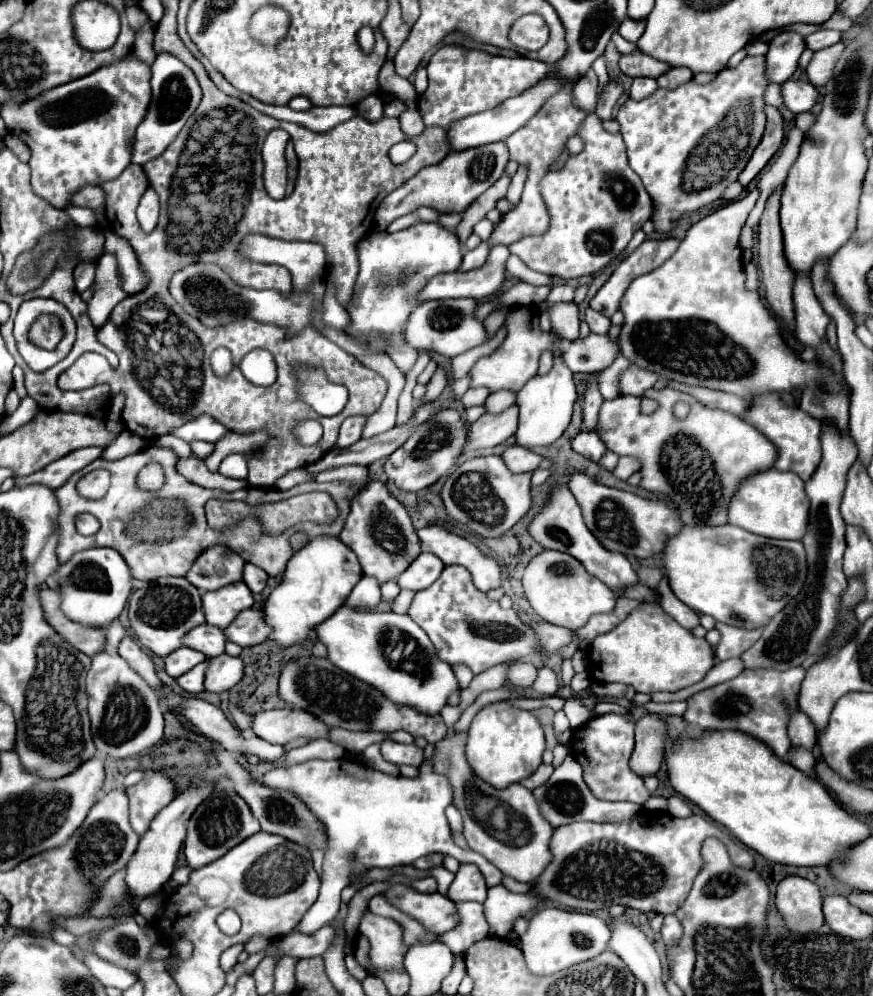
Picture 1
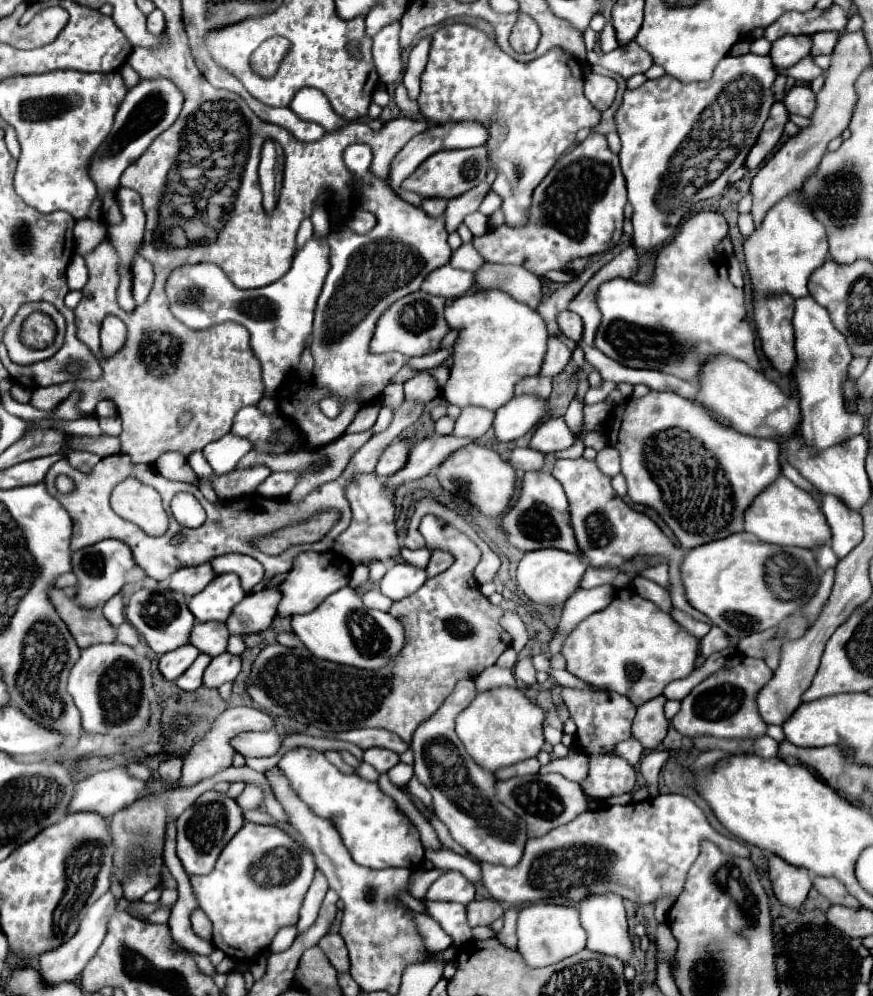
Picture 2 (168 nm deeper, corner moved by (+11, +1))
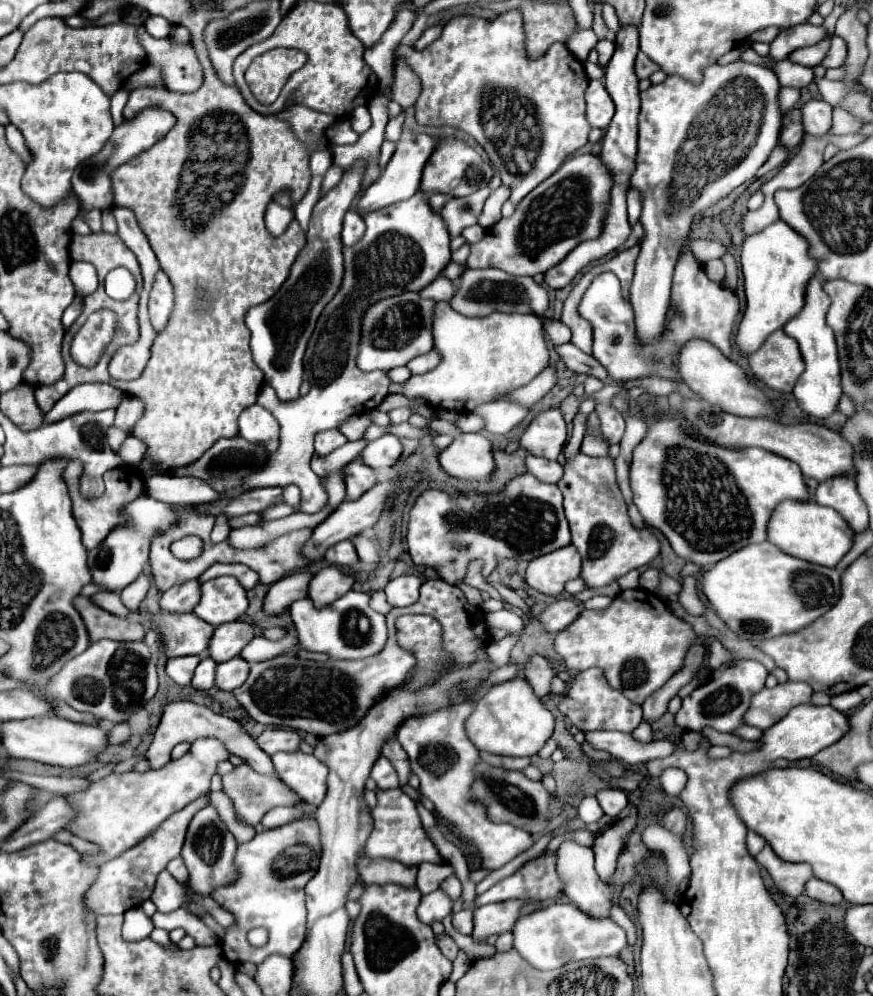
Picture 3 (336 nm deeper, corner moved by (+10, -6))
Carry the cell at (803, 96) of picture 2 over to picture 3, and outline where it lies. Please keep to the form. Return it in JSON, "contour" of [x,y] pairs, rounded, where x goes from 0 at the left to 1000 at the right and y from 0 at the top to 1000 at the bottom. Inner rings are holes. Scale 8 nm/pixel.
{"contour":[[[928,100],[926,104],[916,106],[921,131],[928,137],[946,137],[953,129],[953,106],[942,100]]]}

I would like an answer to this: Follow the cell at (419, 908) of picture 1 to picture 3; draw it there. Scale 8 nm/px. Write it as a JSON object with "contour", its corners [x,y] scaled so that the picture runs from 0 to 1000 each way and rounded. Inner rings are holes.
{"contour":[[[527,914],[520,918],[520,932],[529,938],[541,938],[543,932],[543,916],[541,914]]]}

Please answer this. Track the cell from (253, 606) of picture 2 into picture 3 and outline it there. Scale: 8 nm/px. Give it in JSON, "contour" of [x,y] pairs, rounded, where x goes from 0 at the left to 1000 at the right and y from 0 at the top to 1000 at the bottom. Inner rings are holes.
{"contour":[[[334,574],[323,582],[314,584],[302,602],[302,612],[307,616],[323,616],[337,602],[353,598],[355,574]]]}

